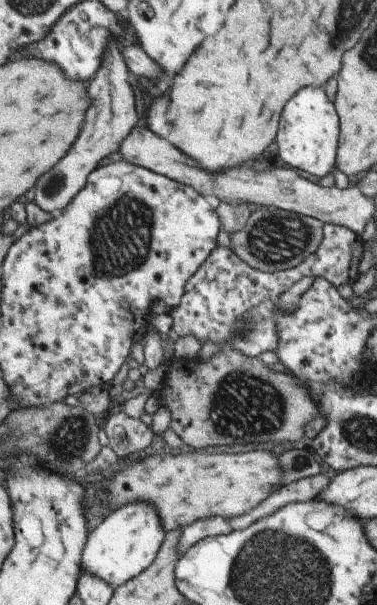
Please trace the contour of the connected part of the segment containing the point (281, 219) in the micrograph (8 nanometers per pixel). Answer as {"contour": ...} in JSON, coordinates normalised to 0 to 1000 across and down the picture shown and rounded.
{"contour":[[[700,342],[663,352],[645,379],[610,388],[618,418],[671,445],[740,450],[788,441],[817,421],[830,421],[857,398],[859,367],[825,357],[764,350],[735,342]]]}

